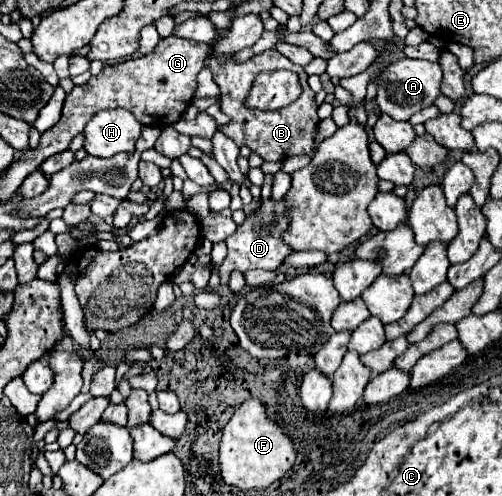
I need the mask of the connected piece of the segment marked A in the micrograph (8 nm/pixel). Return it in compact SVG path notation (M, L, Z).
M402 57L402 59L390 63L388 71L384 71L376 101L378 101L378 107L382 109L382 113L388 113L396 121L408 121L412 113L422 111L428 105L434 105L436 97L440 95L440 83L442 83L440 63Z

